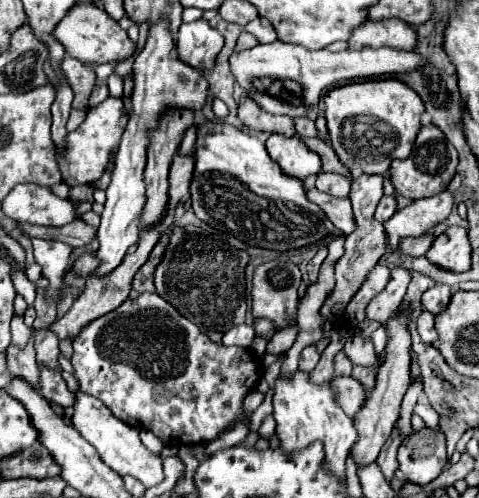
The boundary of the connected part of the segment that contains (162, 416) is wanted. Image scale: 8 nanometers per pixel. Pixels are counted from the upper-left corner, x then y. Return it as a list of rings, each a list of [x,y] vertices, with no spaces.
[[[143,292],[139,294],[137,298],[129,298],[125,300],[125,304],[121,304],[119,308],[115,308],[113,312],[93,320],[89,324],[89,328],[83,328],[81,336],[77,340],[73,340],[73,358],[71,358],[71,364],[73,364],[73,370],[75,370],[75,378],[79,380],[79,386],[83,392],[99,398],[119,420],[123,420],[125,424],[129,426],[135,426],[139,430],[149,430],[153,432],[165,446],[193,446],[193,444],[205,444],[205,442],[211,442],[211,440],[217,440],[221,436],[221,432],[229,430],[231,426],[235,426],[235,422],[239,420],[249,420],[249,416],[245,414],[245,408],[243,408],[243,400],[245,396],[257,388],[259,380],[263,378],[263,362],[259,356],[253,354],[253,350],[249,348],[239,348],[239,346],[223,346],[223,344],[215,344],[207,334],[203,334],[193,322],[189,322],[185,316],[181,316],[169,302],[165,302],[159,294],[155,292]]]

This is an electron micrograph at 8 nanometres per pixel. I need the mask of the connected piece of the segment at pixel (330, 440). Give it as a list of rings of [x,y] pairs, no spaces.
[[[299,370],[291,380],[277,378],[273,396],[273,418],[277,422],[277,438],[285,454],[299,452],[301,448],[307,448],[313,442],[321,440],[325,446],[323,470],[337,476],[341,482],[345,480],[345,462],[357,440],[357,430],[353,426],[353,420],[345,416],[345,412],[335,404],[331,384],[315,386],[309,382],[309,376]]]

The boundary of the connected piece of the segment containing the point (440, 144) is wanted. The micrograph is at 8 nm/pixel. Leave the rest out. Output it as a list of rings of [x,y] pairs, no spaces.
[[[423,126],[415,146],[405,160],[393,160],[391,164],[391,180],[395,186],[395,192],[401,196],[407,196],[411,200],[427,198],[437,192],[443,192],[447,184],[451,182],[457,166],[457,150],[445,140],[445,136],[435,126]]]

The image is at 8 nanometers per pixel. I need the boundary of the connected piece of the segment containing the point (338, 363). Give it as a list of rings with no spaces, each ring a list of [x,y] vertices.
[[[339,352],[335,356],[335,376],[349,376],[351,374],[351,360],[345,352]]]

